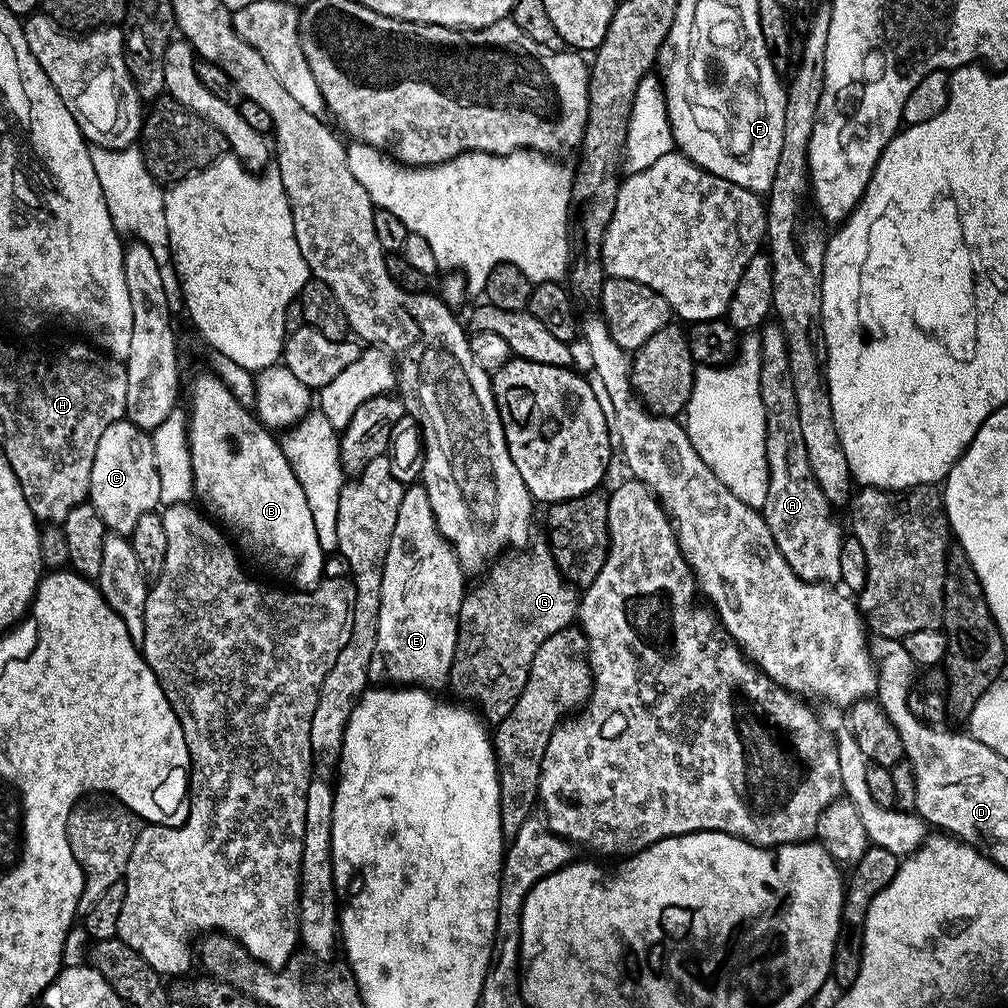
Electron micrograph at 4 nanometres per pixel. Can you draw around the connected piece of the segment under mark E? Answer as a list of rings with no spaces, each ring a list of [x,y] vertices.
[[[422,484],[409,485],[403,494],[402,503],[398,508],[398,519],[394,524],[394,532],[391,534],[390,546],[387,548],[387,556],[383,562],[382,586],[379,594],[379,616],[378,616],[378,637],[374,642],[374,651],[370,658],[368,667],[368,678],[374,684],[405,684],[408,686],[421,686],[428,690],[440,690],[449,683],[451,679],[452,664],[454,658],[454,646],[457,645],[457,624],[461,612],[461,602],[464,601],[466,591],[465,573],[462,572],[460,560],[456,552],[446,542],[438,530],[437,520],[434,518],[433,510],[430,508],[429,495]]]

